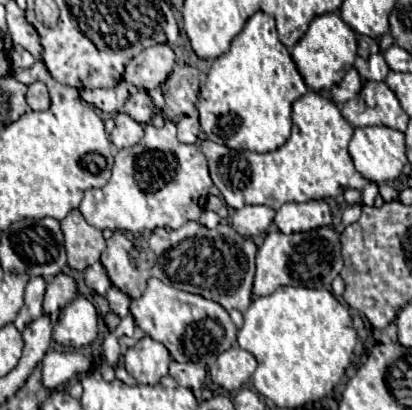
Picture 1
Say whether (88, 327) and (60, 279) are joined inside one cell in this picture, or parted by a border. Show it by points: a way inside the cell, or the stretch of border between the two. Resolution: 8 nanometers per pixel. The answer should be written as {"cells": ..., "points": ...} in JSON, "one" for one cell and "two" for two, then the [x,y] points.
{"cells":"two","points":[[54,321],[57,320],[59,314],[64,310],[64,307],[67,307],[68,303],[71,303],[78,296],[79,293]]}

